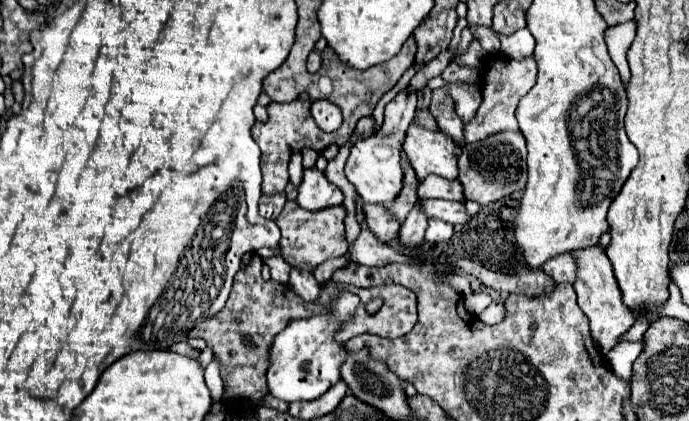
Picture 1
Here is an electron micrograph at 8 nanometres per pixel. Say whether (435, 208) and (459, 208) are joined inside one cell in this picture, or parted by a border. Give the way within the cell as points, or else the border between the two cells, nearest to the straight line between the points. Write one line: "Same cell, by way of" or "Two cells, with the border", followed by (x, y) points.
Same cell, by way of (447, 205)

